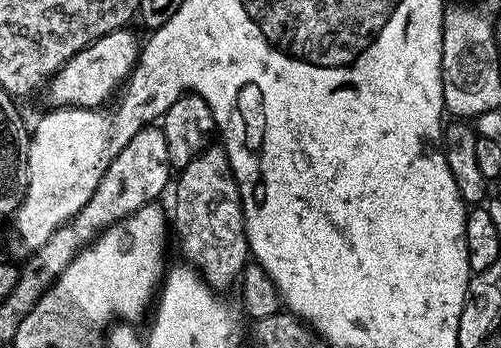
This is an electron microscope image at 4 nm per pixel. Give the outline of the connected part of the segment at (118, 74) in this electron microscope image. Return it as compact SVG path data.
M126 26L91 42L79 54L75 54L49 80L50 105L53 108L100 108L113 91L124 85L129 79L129 73L137 65L141 54L142 41L132 32L132 27Z

